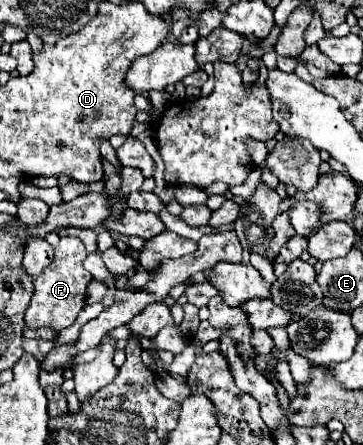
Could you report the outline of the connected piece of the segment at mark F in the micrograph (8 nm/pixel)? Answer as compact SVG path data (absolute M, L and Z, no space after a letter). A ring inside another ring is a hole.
M74 236L60 238L58 248L54 250L52 264L46 268L46 272L42 272L42 276L38 276L34 280L36 290L34 290L34 296L32 296L30 306L26 310L26 316L24 316L24 320L30 328L50 326L54 330L62 330L76 320L78 312L84 308L86 286L92 280L90 272L86 272L82 266L86 256L88 256L88 252L86 252L80 238L74 238Z

